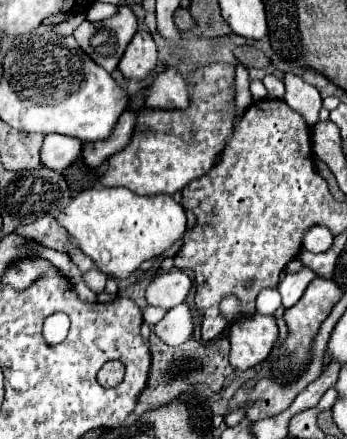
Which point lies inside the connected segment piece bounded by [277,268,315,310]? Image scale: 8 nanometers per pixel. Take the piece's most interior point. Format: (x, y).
(291, 289)

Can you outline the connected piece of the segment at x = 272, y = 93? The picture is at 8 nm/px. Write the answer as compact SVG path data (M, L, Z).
M269 74L269 76L263 78L263 84L265 84L265 88L267 88L267 98L277 98L277 100L283 98L283 94L285 94L285 84L283 84L283 80L279 80L277 76Z

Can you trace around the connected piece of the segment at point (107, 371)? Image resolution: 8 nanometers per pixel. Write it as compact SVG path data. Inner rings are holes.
M107 362L99 370L99 382L103 386L117 386L123 380L123 364L121 362Z

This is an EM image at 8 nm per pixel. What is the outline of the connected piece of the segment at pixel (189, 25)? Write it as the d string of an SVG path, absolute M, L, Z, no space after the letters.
M179 8L179 10L175 12L173 20L175 20L175 24L179 26L179 30L183 30L183 32L189 32L189 30L193 30L193 28L197 26L195 20L193 20L193 16L191 16L191 12L185 10L185 8Z

